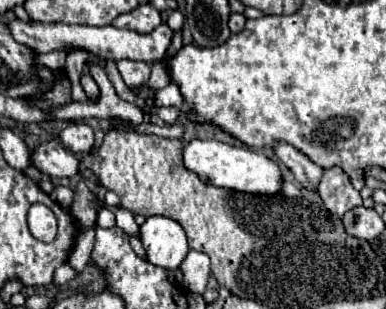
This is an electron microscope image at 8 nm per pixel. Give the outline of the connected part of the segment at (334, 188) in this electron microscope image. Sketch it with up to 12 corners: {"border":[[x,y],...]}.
{"border":[[340,167],[324,169],[318,195],[338,217],[362,205]]}

